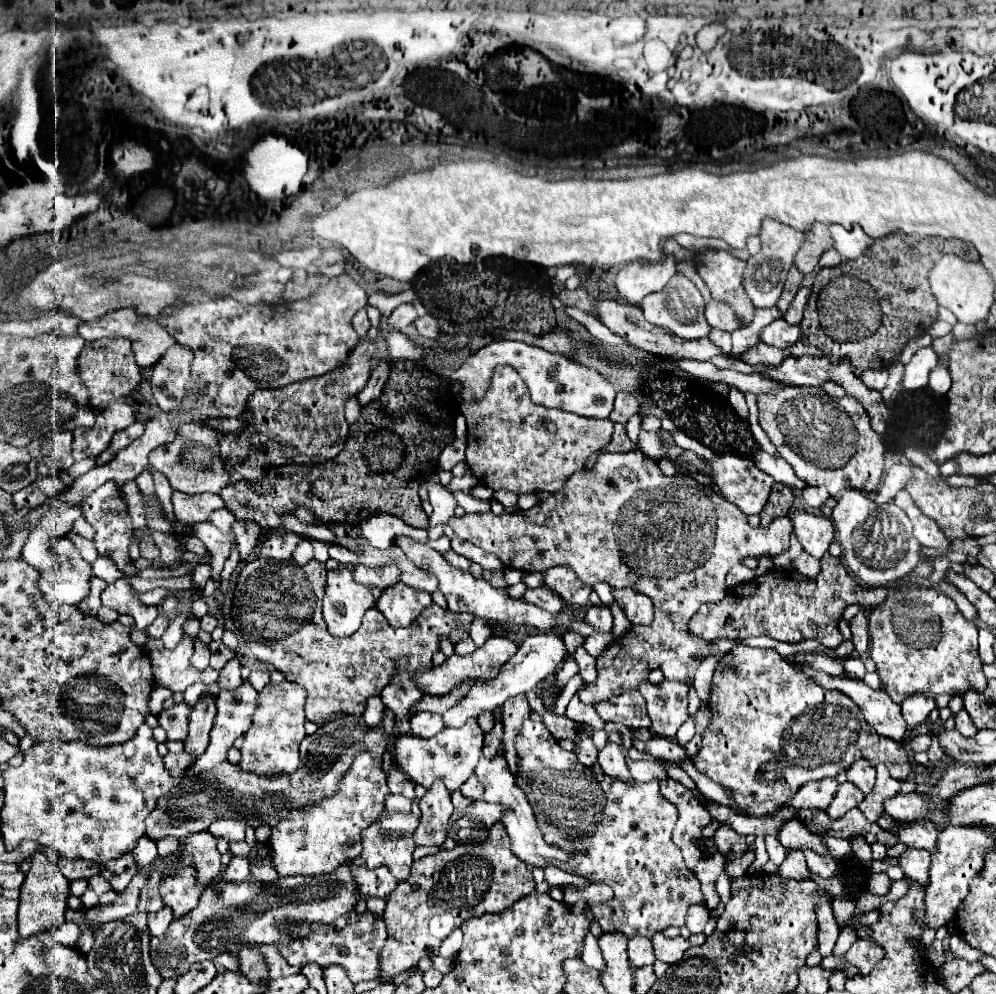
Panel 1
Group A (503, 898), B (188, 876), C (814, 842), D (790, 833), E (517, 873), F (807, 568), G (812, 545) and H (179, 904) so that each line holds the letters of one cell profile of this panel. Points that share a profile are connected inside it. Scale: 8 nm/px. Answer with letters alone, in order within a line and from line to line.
A E
B H
C D
F
G

